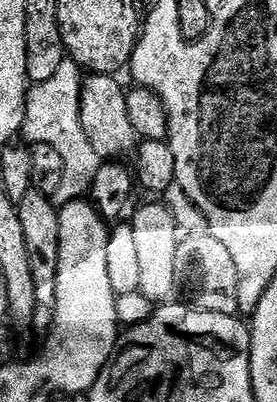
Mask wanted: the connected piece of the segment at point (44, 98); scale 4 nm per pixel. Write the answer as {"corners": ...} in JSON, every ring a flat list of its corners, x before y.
{"corners":[[65,59,62,67,58,67,51,79,46,83,32,85,28,90,28,102,24,112,24,128,22,137,25,142,37,145,46,143,62,155,62,163,66,172,62,174,62,183,58,191,54,191,52,204,59,207,71,201,81,200,91,190,94,175,98,175,102,164,98,155,94,155,94,147,90,147,90,139,86,139,86,131,82,131,80,118,80,87,82,70,70,59]]}

